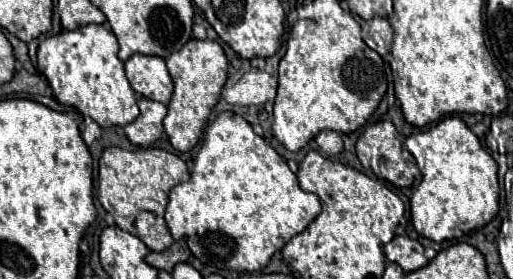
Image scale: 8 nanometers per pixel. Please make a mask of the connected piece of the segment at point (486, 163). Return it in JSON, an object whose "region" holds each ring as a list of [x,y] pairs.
{"region":[[[445,117],[435,127],[409,135],[405,147],[421,171],[421,183],[411,194],[411,222],[421,237],[437,243],[461,239],[483,229],[497,215],[497,163],[459,117]]]}

